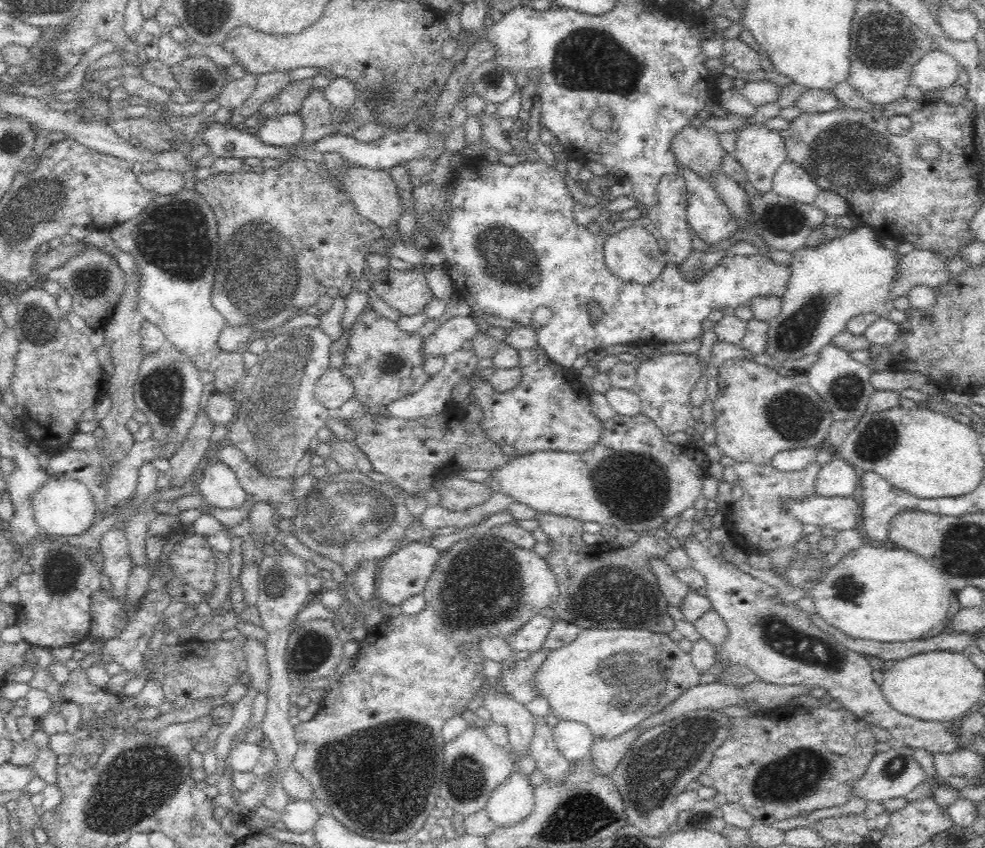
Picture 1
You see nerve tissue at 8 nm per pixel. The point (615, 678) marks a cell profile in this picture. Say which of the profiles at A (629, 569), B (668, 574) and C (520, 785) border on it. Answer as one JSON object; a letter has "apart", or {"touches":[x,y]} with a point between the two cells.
{"A":{"touches":[625,628]},"B":"apart","C":"apart"}

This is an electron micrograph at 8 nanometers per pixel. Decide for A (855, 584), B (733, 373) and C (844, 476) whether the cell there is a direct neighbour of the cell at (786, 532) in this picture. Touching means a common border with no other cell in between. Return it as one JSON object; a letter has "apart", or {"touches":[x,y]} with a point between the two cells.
{"A":"apart","B":{"touches":[752,463]},"C":{"touches":[816,481]}}

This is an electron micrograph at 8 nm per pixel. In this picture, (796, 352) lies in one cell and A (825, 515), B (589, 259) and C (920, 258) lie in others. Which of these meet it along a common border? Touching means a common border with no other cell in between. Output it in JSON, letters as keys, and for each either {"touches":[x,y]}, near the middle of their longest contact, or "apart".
{"A":"apart","B":{"touches":[789,280]},"C":{"touches":[896,279]}}

